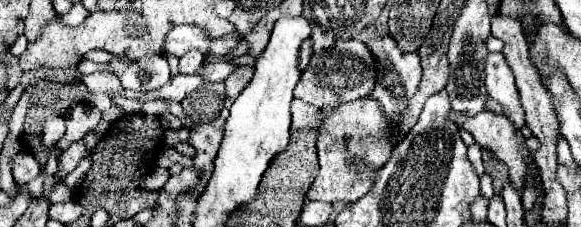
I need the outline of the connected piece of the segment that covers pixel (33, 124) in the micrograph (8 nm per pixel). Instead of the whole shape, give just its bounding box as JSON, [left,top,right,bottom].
[22,81,88,165]

